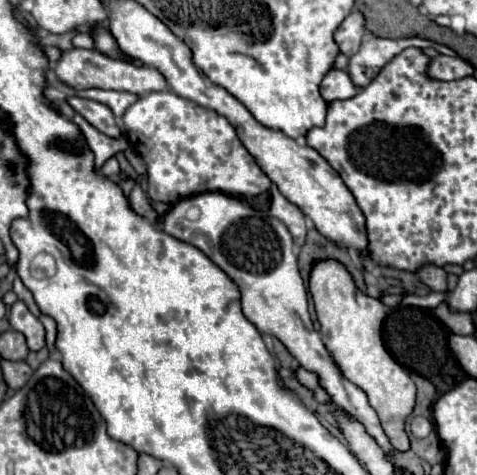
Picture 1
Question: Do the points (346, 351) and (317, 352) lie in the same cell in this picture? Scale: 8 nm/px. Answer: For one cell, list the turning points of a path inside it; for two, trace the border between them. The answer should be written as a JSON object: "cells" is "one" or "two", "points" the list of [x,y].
{"cells":"two","points":[[319,331],[325,347],[327,347],[329,353],[333,356],[334,362],[338,365],[338,370],[341,370],[341,373],[349,379]]}

